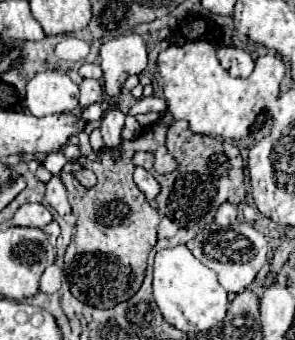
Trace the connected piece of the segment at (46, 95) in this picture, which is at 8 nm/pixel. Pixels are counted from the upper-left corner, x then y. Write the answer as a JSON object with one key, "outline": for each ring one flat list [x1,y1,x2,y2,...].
{"outline":[[62,71,36,73,26,85,26,107,34,117,76,111,78,85]]}

